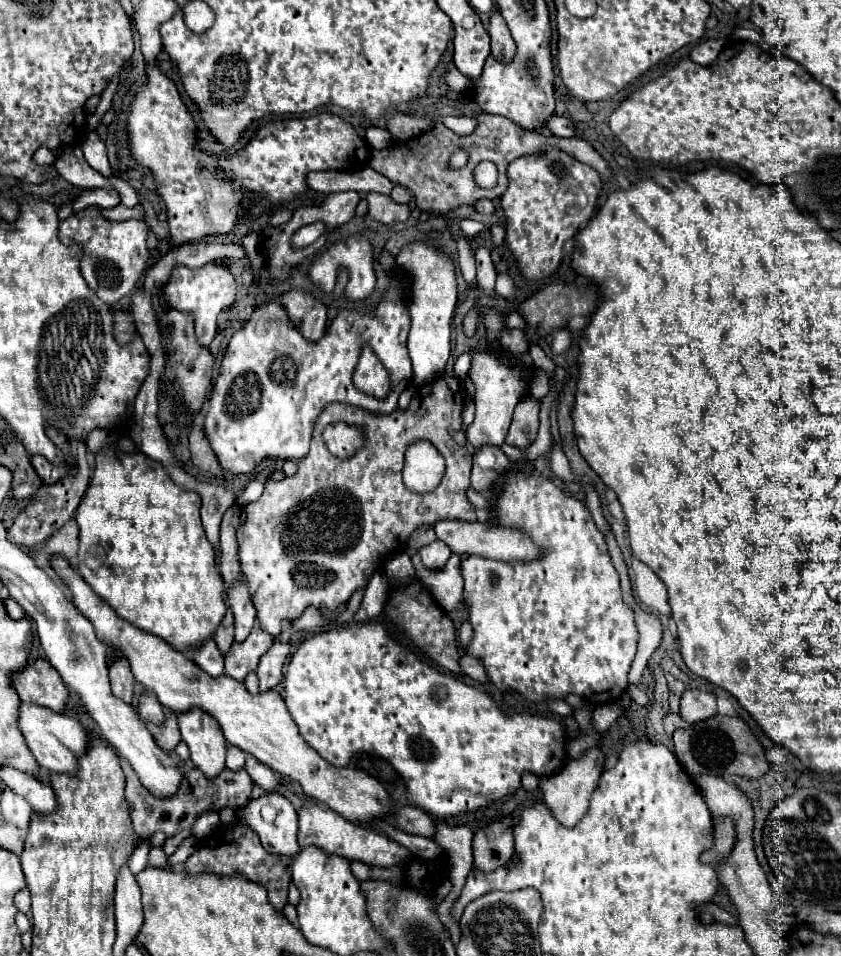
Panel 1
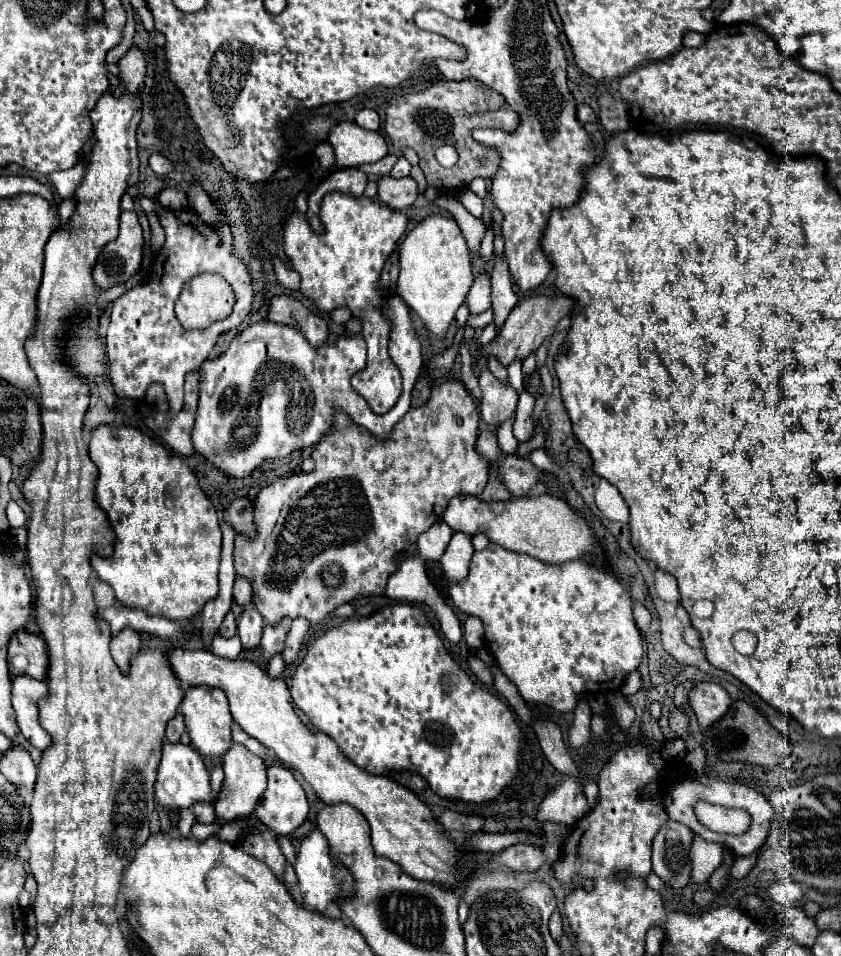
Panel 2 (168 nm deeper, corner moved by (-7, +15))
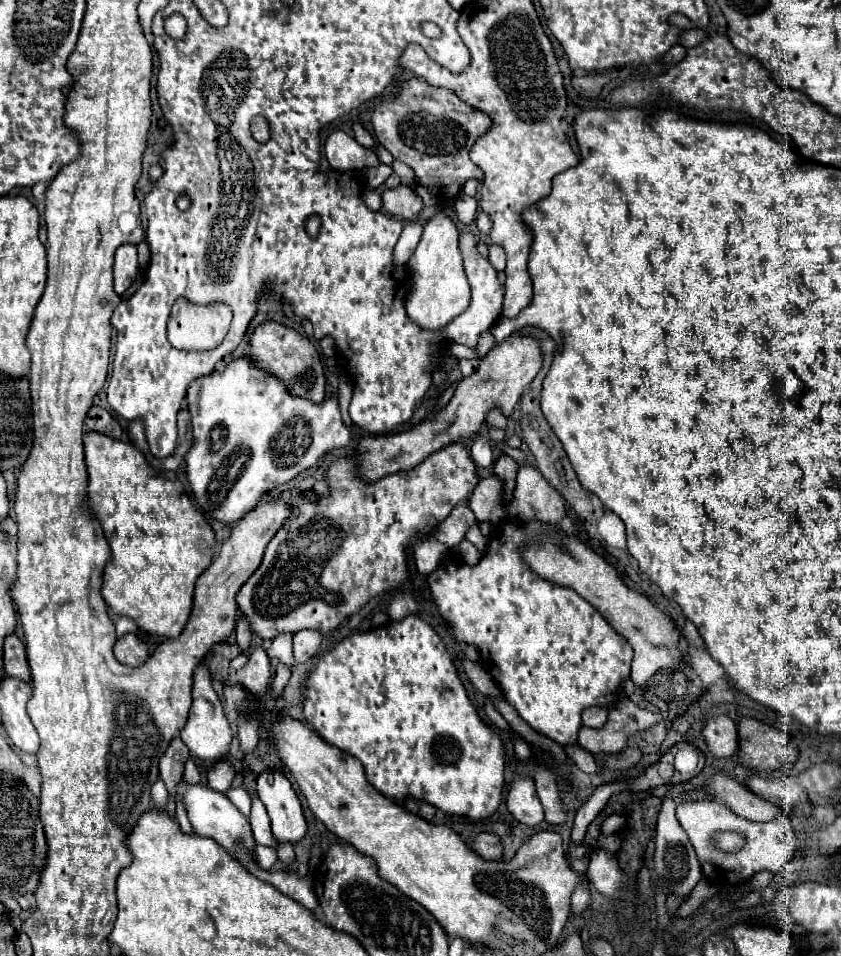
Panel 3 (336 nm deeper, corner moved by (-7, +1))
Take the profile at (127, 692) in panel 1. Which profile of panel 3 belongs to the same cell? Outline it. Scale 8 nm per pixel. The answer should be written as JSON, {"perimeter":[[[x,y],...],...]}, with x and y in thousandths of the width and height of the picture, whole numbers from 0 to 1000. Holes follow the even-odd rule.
{"perimeter":[[[153,662],[153,664],[146,664],[146,668],[139,668],[137,687],[146,696],[165,698],[170,691],[177,689],[177,681],[175,681],[175,675],[161,662]]]}

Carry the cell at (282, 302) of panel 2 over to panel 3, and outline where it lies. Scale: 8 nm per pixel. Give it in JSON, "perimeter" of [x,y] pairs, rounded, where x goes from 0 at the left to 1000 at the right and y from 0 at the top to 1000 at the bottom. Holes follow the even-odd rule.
{"perimeter":[[[317,336],[303,344],[303,348],[296,355],[296,361],[298,361],[296,376],[301,378],[301,382],[310,384],[310,388],[320,388],[329,396],[337,396],[341,409],[348,415],[358,413],[372,422],[382,422],[386,417],[386,392],[384,382],[379,378],[379,369],[372,363],[372,359],[356,350],[351,344]]]}

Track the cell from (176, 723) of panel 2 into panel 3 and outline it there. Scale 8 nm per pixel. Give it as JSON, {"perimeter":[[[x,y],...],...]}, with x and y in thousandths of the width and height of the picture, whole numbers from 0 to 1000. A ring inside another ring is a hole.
{"perimeter":[[[208,771],[201,779],[201,783],[196,786],[196,790],[189,796],[189,813],[194,815],[194,819],[199,821],[201,827],[201,838],[206,838],[206,827],[210,823],[210,819],[218,813],[218,800],[220,796],[227,792],[225,783],[220,781],[220,777]]]}

